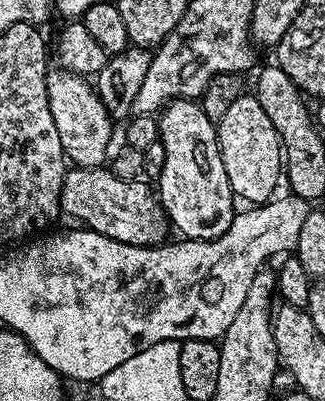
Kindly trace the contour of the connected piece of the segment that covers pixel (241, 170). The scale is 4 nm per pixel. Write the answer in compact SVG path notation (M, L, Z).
M240 95L233 99L229 111L217 122L221 163L225 163L225 175L229 175L229 187L236 198L243 203L266 203L276 196L279 181L281 185L281 146L279 135L269 116L254 95Z

